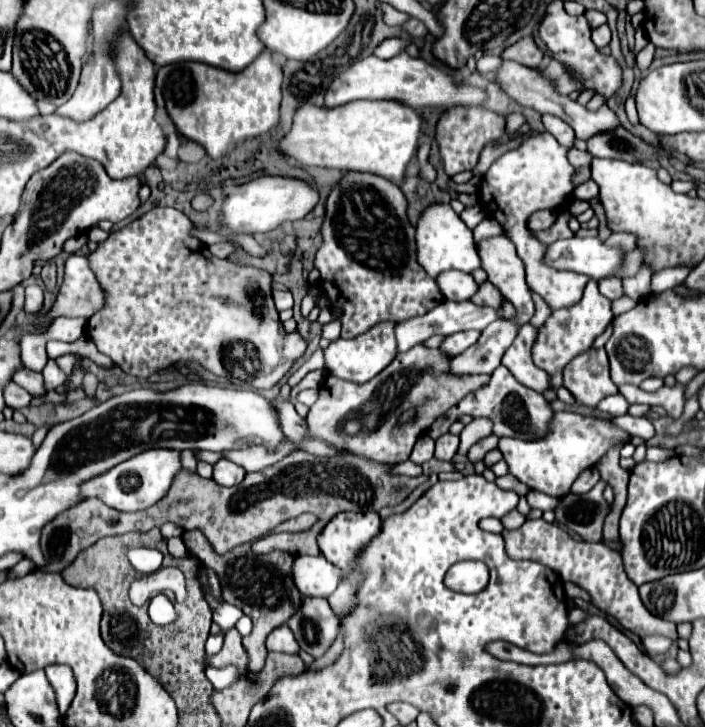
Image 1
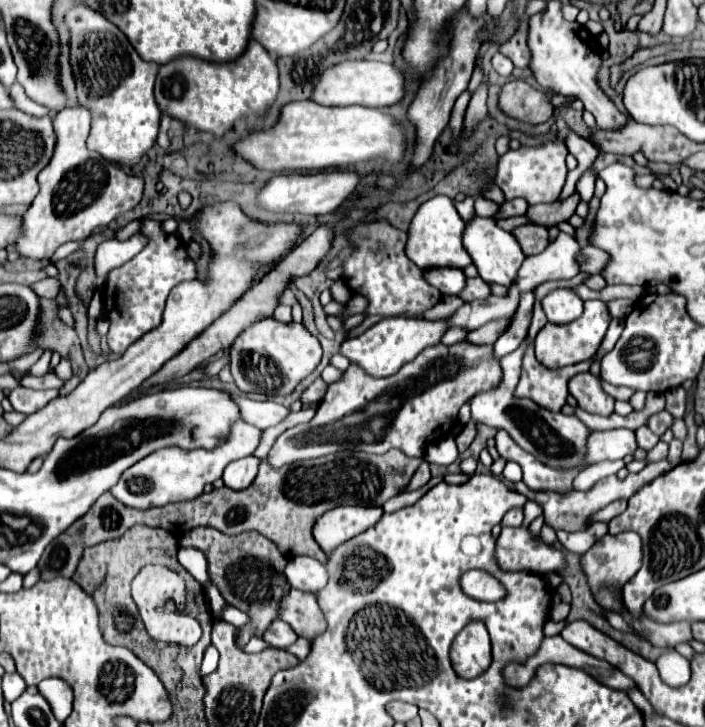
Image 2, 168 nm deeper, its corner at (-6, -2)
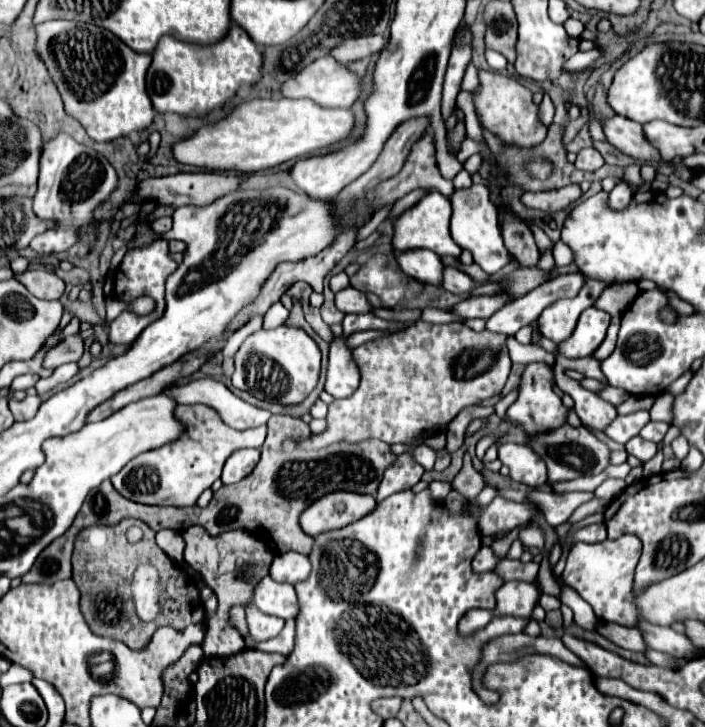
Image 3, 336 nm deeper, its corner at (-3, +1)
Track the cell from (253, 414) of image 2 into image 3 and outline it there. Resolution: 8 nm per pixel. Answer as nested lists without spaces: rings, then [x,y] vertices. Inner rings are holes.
[[[211,377],[167,389],[165,393],[169,393],[171,397],[177,397],[179,403],[209,405],[209,407],[217,409],[217,413],[221,413],[221,419],[229,427],[241,429],[241,431],[265,425],[271,417],[271,411],[245,403],[243,399],[233,395],[221,381],[215,381]]]

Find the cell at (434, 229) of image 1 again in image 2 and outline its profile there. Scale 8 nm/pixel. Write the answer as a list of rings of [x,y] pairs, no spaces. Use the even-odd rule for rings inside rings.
[[[434,196],[426,200],[416,216],[410,222],[408,228],[408,244],[406,252],[408,258],[422,270],[430,266],[452,266],[452,268],[466,268],[472,264],[472,258],[462,246],[462,232],[464,232],[464,220],[460,220],[460,214],[456,212],[452,200],[448,196]]]

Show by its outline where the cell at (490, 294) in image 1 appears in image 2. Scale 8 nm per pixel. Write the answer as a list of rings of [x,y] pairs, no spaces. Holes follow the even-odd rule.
[[[468,278],[468,284],[464,286],[464,292],[460,292],[460,298],[464,302],[472,302],[472,300],[478,300],[478,298],[486,298],[490,296],[490,286],[480,278]]]

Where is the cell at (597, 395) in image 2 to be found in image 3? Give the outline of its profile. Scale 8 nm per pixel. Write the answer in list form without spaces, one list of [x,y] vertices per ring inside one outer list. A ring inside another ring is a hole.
[[[557,383],[557,387],[563,393],[573,397],[573,401],[575,401],[573,409],[585,427],[603,431],[605,425],[609,425],[609,421],[613,421],[613,417],[617,415],[615,407],[609,401],[601,399],[593,391],[587,391],[581,383]]]

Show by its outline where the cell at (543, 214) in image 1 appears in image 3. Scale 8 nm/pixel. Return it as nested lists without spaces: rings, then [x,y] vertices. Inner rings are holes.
[[[587,147],[587,149],[581,149],[577,153],[577,161],[575,161],[575,167],[577,169],[585,169],[585,171],[597,171],[601,165],[603,165],[603,157],[597,149],[593,147]]]

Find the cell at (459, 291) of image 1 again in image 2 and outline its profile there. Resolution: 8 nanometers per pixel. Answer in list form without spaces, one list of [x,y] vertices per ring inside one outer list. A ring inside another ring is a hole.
[[[430,268],[428,272],[424,272],[424,276],[428,276],[428,284],[438,288],[442,294],[456,296],[466,284],[466,276],[460,268]]]

